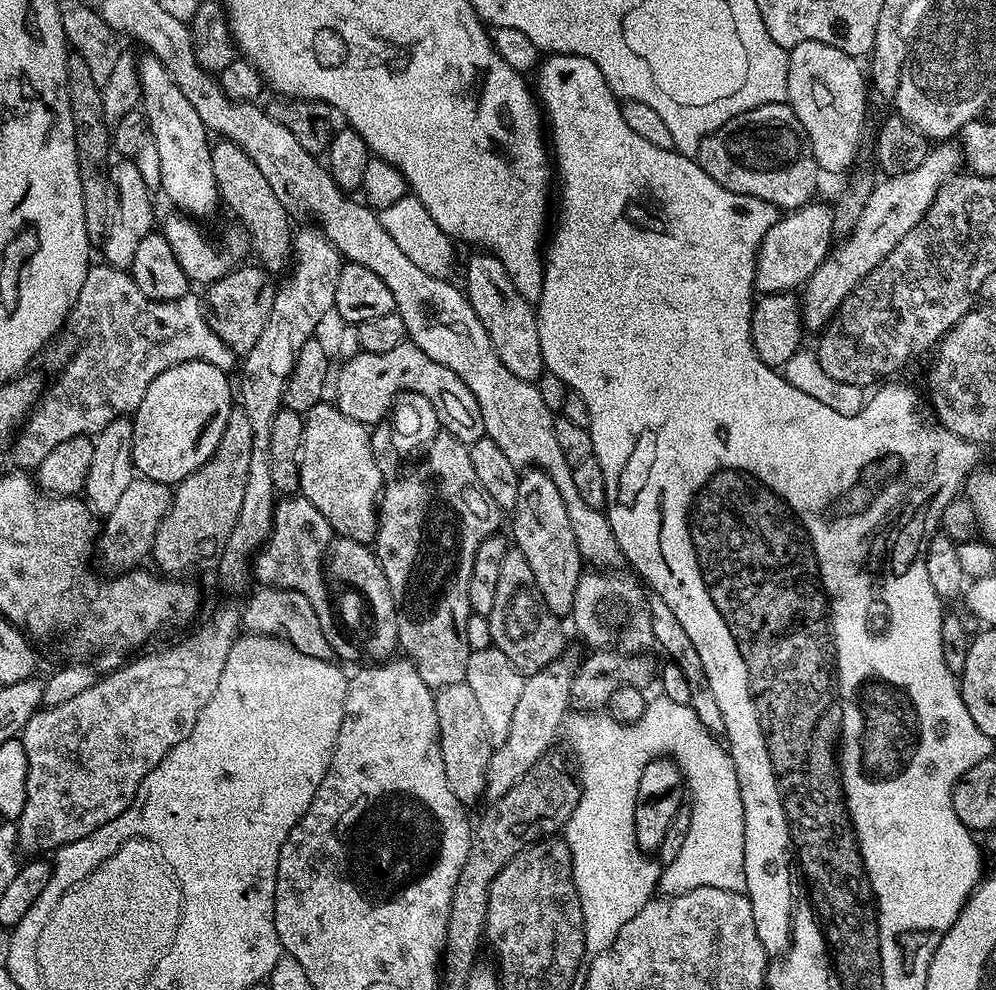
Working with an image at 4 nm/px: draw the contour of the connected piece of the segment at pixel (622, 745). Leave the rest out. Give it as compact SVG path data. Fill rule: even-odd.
M660 694L657 700L649 699L645 703L642 718L638 718L632 724L618 722L607 714L573 711L566 720L566 736L567 732L568 744L580 763L580 797L574 814L563 826L562 838L568 843L572 859L572 881L576 887L578 902L582 906L584 950L589 957L594 957L612 945L614 938L618 938L618 930L622 930L622 926L626 926L626 922L630 922L630 918L634 918L634 914L642 910L642 906L648 903L658 888L657 865L652 865L646 861L649 859L642 858L634 838L634 806L638 798L638 782L642 778L642 770L646 770L650 761L669 756L675 760L684 776L687 799L688 796L692 799L691 807L696 810L720 808L720 818L714 824L706 824L706 828L709 833L716 835L714 847L718 850L718 862L732 872L736 871L736 860L730 860L736 858L732 856L732 848L736 844L736 814L731 806L736 802L740 787L736 767L727 747L721 741L719 744L716 741L719 739L709 732L706 726L702 726L702 722L698 722L698 714L694 714L690 705L683 699L673 698L668 694Z

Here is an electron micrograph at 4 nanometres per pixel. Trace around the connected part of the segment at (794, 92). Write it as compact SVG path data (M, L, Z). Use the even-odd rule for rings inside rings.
M798 42L788 52L788 98L787 105L794 110L798 122L806 130L810 138L810 146L814 150L814 158L818 162L821 173L847 173L856 163L856 155L860 152L860 135L864 132L864 103L869 93L866 91L866 72L859 68L857 57L847 56L834 46L826 46L826 42Z

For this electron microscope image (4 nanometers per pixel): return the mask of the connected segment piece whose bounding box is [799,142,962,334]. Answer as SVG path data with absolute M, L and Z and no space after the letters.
M940 142L929 151L922 166L917 166L914 170L906 170L906 174L885 175L884 181L881 179L875 185L873 193L870 194L870 200L866 203L866 208L863 210L861 218L858 219L858 224L853 232L844 240L839 241L819 266L811 269L808 282L803 285L804 296L799 297L800 313L804 319L805 329L809 333L816 334L828 327L833 314L840 311L844 299L860 285L860 280L866 278L866 274L870 274L870 270L874 270L874 266L878 266L878 262L882 262L882 258L886 258L886 254L890 254L890 250L894 250L894 246L898 246L898 242L902 242L902 238L906 238L906 234L910 234L910 230L914 230L914 226L918 226L920 219L930 210L944 181L950 176L957 175L961 168L962 149L959 143Z

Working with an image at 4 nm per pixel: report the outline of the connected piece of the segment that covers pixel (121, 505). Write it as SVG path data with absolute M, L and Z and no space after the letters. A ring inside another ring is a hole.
M133 478L130 486L126 486L122 498L118 498L118 506L107 512L98 537L98 560L109 568L109 573L123 574L149 559L158 526L162 526L162 518L166 518L172 505L172 493L169 485L143 478Z

